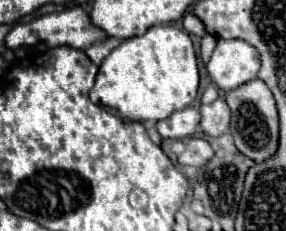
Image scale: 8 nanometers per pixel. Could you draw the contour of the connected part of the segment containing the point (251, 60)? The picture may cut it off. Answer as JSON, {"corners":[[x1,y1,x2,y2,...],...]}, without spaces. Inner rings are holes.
{"corners":[[219,39,209,63,209,77,223,91,253,81,261,69,259,51,243,39]]}

